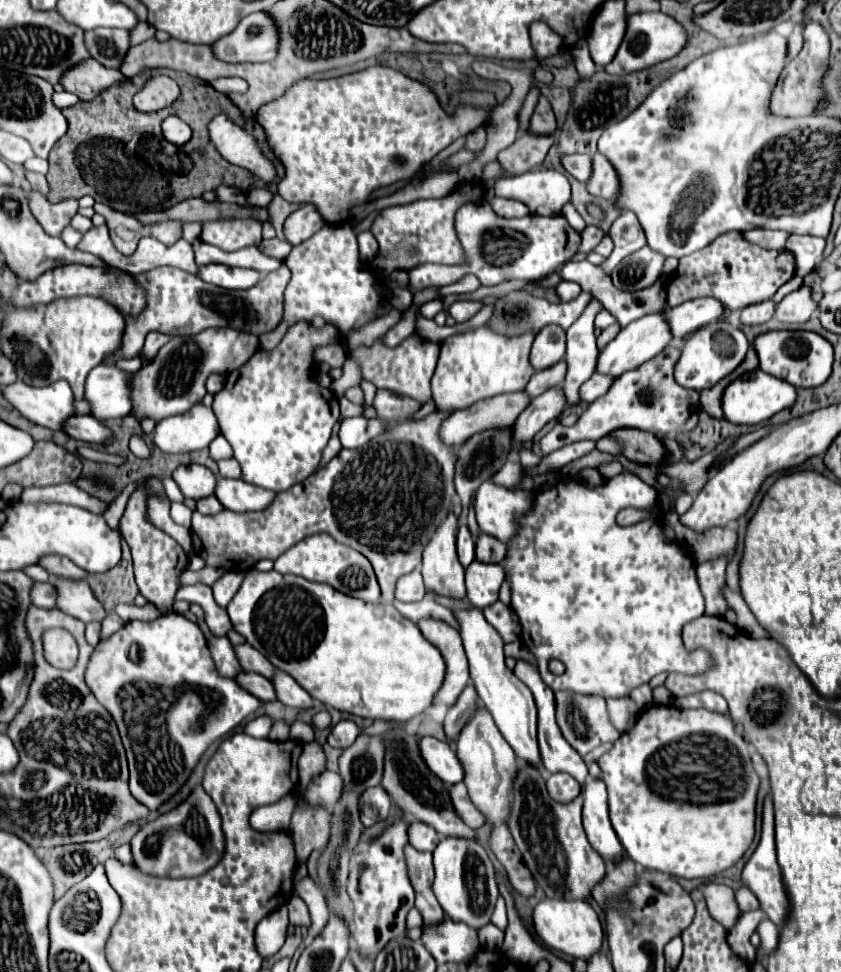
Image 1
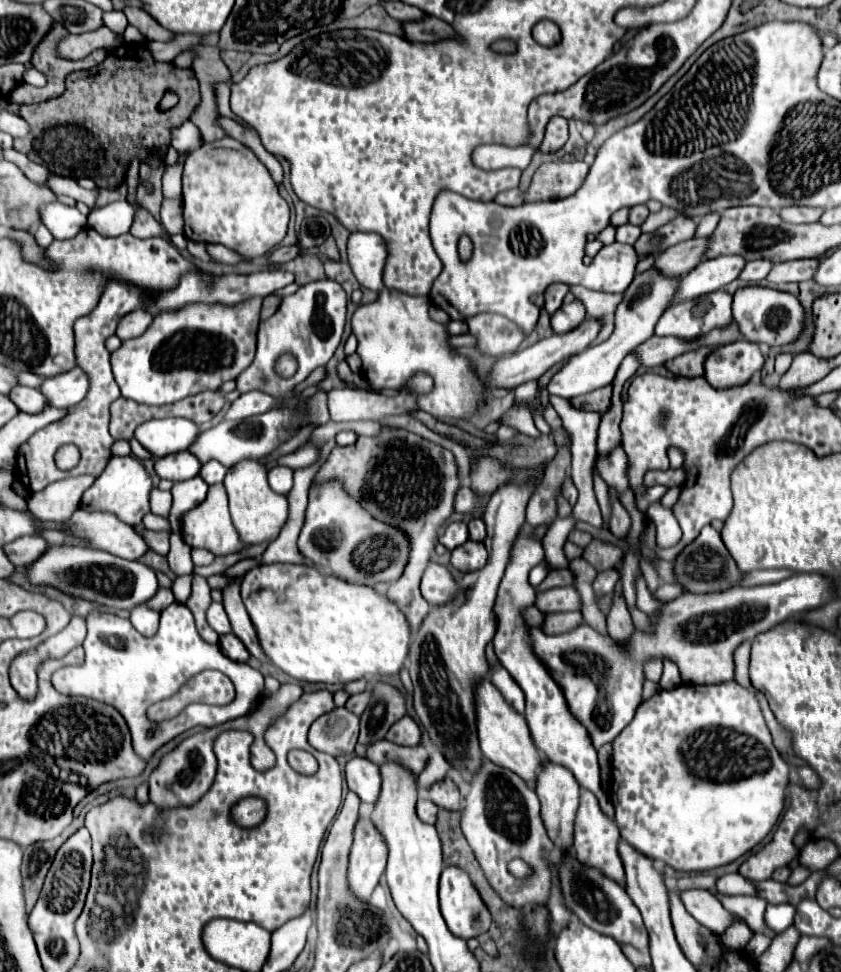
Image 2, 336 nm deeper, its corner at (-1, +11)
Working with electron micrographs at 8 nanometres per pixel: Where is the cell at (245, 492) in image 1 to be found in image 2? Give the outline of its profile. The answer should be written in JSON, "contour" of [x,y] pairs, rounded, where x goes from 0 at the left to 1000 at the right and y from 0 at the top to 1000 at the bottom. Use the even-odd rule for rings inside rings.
{"contour":[[[244,475],[241,481],[239,481],[239,486],[237,486],[237,490],[239,490],[249,500],[253,500],[253,498],[265,496],[268,486],[270,486],[270,484],[268,484],[265,477],[260,477],[260,475]]]}

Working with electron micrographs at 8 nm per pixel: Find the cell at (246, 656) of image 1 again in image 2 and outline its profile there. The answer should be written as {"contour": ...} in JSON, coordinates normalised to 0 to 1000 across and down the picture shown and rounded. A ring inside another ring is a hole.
{"contour":[[[253,619],[246,628],[246,640],[249,644],[258,650],[258,652],[272,652],[275,650],[275,642],[272,642],[272,636],[265,628],[265,621],[260,619]]]}

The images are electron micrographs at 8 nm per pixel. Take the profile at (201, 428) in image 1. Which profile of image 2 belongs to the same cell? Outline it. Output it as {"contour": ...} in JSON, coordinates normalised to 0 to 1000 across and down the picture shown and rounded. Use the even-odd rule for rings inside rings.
{"contour":[[[194,430],[177,432],[168,436],[161,444],[161,451],[175,461],[184,471],[222,463],[237,449],[237,438],[220,430]]]}

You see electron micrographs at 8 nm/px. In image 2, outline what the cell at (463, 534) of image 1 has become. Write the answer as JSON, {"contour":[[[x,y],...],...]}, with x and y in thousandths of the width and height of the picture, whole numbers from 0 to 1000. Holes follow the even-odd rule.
{"contour":[[[555,535],[548,537],[536,537],[529,545],[529,549],[522,553],[522,558],[532,564],[532,566],[541,566],[543,562],[553,560],[558,556],[558,545],[555,545]]]}

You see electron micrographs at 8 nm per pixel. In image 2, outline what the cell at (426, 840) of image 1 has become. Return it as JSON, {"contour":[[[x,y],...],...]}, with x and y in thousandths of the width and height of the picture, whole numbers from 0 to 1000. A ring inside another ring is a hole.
{"contour":[[[501,817],[501,821],[496,823],[496,840],[508,848],[520,846],[520,829],[512,823],[508,823],[505,817]]]}

